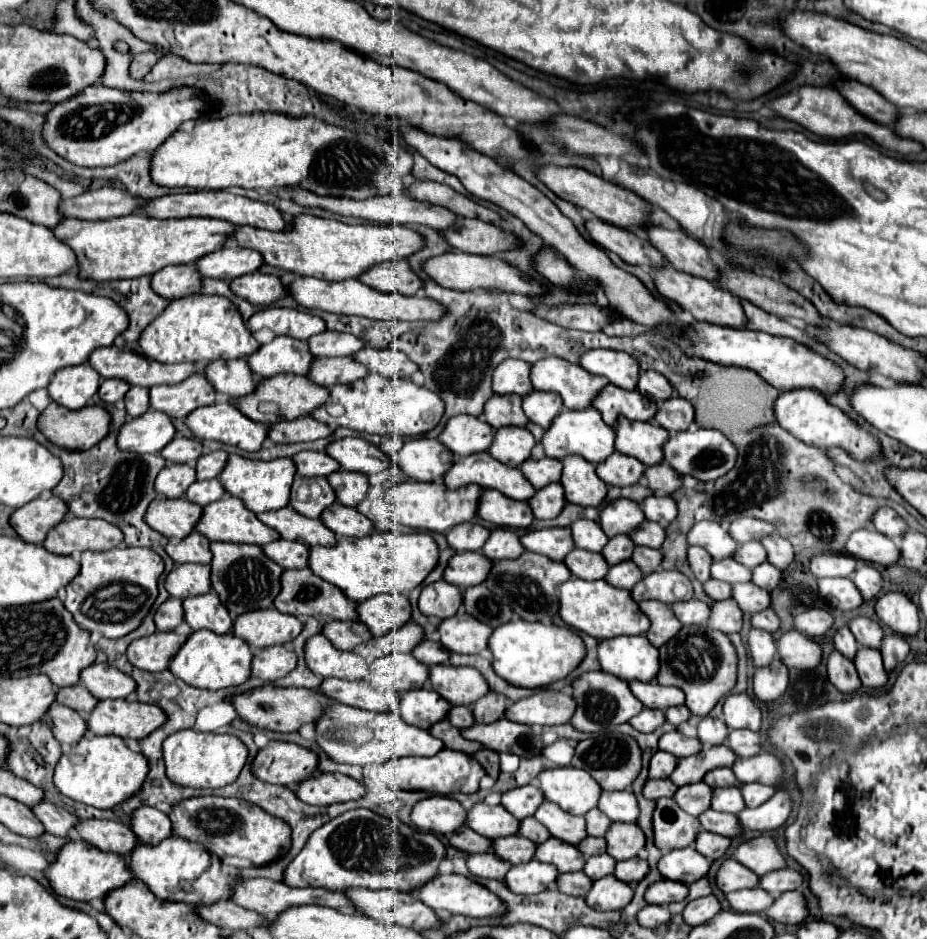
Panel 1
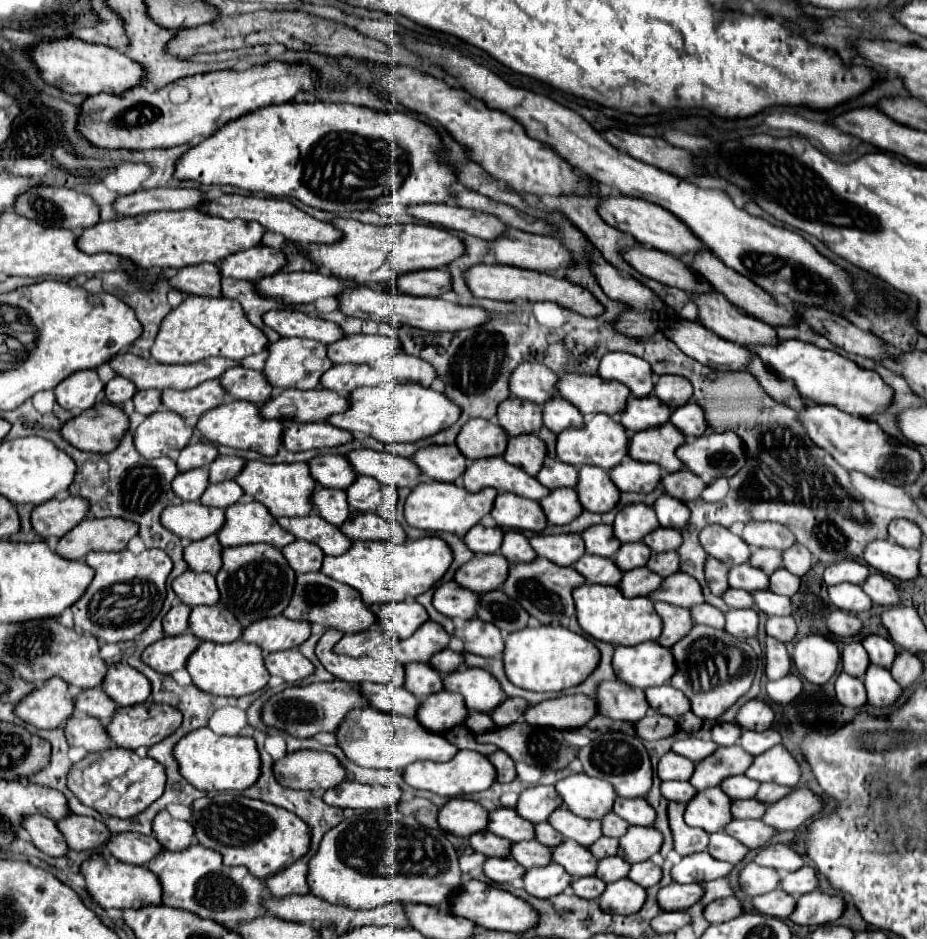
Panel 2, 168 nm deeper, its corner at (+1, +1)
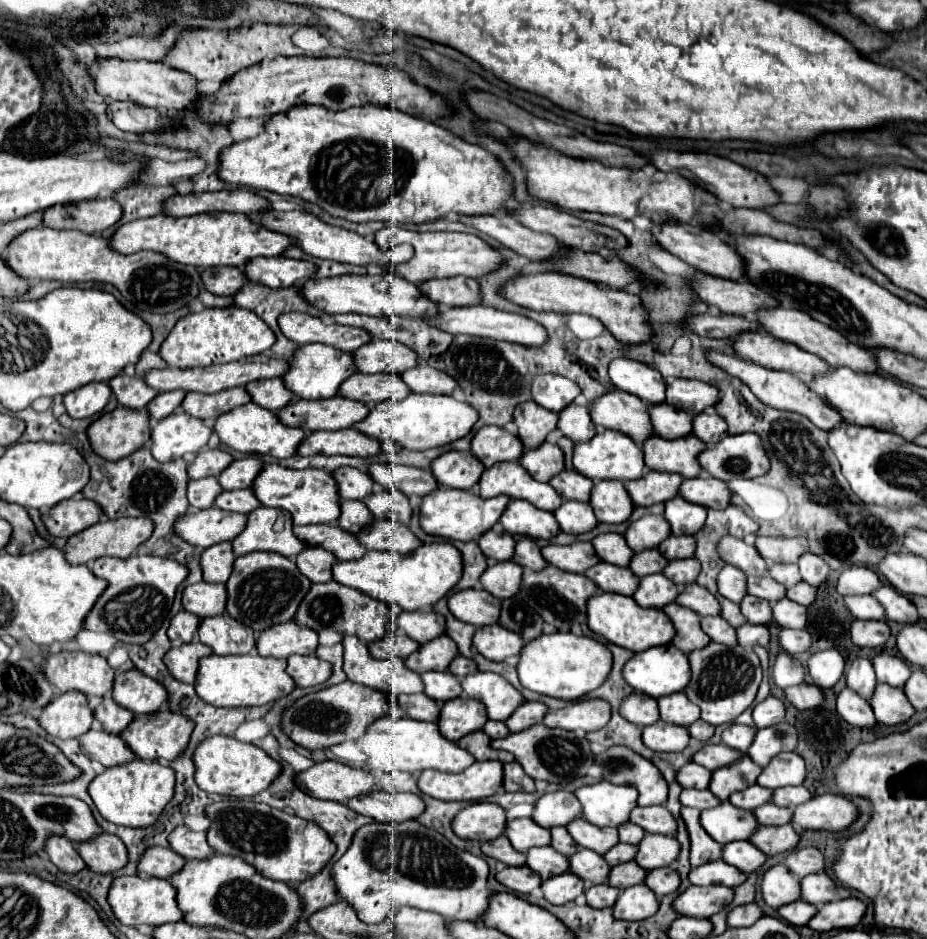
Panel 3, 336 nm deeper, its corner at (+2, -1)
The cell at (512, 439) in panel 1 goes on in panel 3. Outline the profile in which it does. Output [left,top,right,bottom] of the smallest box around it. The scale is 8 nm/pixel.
[519,442,565,482]

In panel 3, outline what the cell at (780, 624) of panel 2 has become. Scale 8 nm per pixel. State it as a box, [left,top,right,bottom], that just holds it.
[779,628,813,656]

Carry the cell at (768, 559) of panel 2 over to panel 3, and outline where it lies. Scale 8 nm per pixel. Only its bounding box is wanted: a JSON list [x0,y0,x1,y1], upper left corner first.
[769,564,801,588]

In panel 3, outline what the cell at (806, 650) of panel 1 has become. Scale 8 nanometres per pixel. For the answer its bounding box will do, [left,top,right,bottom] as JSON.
[809,650,845,688]

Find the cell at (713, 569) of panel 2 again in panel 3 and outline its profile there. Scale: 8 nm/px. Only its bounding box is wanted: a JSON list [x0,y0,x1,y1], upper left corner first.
[717,564,747,602]

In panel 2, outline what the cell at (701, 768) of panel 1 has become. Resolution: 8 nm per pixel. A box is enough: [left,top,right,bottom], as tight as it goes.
[690,744,752,790]

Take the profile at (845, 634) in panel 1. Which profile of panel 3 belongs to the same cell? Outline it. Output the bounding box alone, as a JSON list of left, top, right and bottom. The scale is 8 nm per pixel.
[847,658,877,700]

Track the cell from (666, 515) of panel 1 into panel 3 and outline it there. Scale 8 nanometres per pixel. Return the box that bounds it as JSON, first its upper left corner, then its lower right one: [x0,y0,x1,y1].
[665,496,707,536]

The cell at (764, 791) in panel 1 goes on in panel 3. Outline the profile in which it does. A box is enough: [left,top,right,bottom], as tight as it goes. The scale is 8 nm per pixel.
[773,786,813,808]

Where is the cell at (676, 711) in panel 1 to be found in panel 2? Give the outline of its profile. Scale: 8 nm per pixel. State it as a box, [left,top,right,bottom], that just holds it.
[678,712,702,730]

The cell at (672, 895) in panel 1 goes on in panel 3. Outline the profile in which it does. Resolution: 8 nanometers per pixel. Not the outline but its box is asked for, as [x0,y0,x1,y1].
[675,886,733,918]

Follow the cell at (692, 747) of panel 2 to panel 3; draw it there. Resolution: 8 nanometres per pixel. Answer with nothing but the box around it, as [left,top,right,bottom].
[695,744,747,772]

